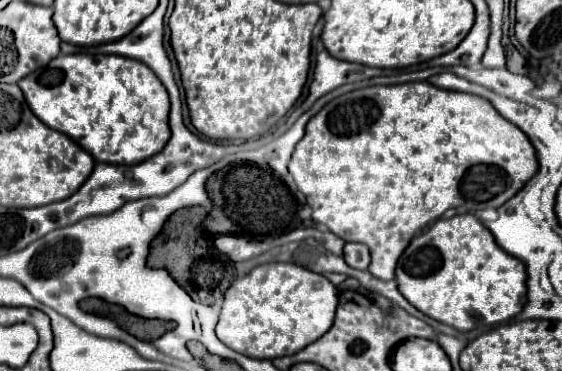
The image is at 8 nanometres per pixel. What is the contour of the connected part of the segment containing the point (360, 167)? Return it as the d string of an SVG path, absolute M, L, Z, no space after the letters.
M417 81L417 83L403 83L403 85L387 85L387 87L365 87L357 89L351 93L345 93L331 103L327 103L315 117L309 119L305 127L305 137L299 141L299 147L295 147L295 155L292 155L288 165L289 174L293 178L294 184L289 187L291 195L294 195L300 205L309 205L313 209L313 221L325 225L329 231L339 235L343 241L357 241L365 243L373 255L373 265L369 267L369 273L373 273L377 279L389 281L395 277L395 265L409 241L417 231L421 231L429 221L439 219L447 209L451 207L461 207L467 209L469 213L475 213L479 209L487 207L501 207L507 199L511 199L535 173L537 173L537 155L533 145L529 143L527 135L503 119L491 103L487 103L483 97L467 95L467 93L457 93L457 91L443 91L427 81Z

